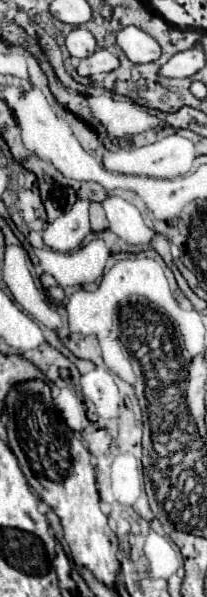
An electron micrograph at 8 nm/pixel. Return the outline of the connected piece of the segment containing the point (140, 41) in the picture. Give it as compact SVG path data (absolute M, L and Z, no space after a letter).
M127 26L127 28L119 30L117 44L125 52L125 56L137 64L153 62L153 60L159 60L159 56L161 56L161 46L157 44L157 40L153 40L147 32L143 32L135 26Z

